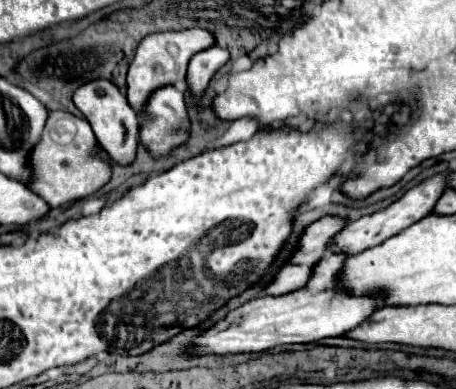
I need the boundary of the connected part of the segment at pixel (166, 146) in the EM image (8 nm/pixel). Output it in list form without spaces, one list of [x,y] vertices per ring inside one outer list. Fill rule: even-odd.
[[[176,85],[158,87],[148,97],[144,111],[140,111],[140,141],[150,149],[154,157],[162,157],[170,149],[184,143],[186,139],[188,139],[188,113],[186,113],[182,91]]]

